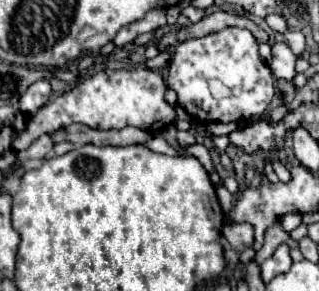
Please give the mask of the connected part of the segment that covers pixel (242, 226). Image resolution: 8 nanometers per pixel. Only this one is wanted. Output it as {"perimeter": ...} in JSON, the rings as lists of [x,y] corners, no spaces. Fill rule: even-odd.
{"perimeter":[[[233,223],[223,227],[223,237],[235,251],[243,251],[253,245],[253,227],[249,223]]]}

